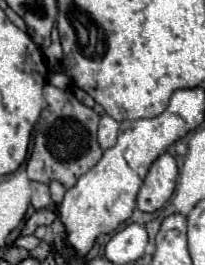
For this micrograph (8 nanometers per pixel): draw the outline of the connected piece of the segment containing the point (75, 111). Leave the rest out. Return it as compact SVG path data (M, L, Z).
M47 84L43 94L47 100L47 108L43 110L41 122L37 124L31 158L27 162L27 176L35 182L59 180L65 188L71 188L81 174L85 174L99 162L103 154L95 138L99 116L91 108L83 106L69 90Z

